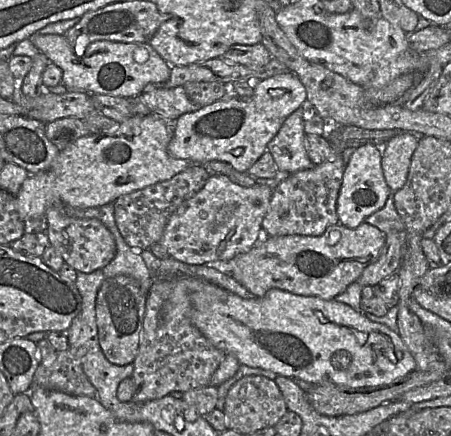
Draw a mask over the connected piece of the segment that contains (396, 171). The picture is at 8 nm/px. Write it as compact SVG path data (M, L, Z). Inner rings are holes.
M403 132L391 138L382 148L382 170L390 190L396 192L406 183L418 136Z

